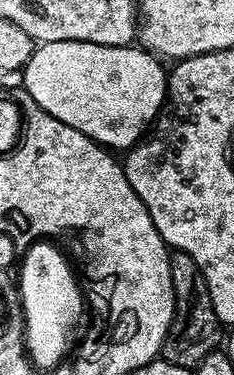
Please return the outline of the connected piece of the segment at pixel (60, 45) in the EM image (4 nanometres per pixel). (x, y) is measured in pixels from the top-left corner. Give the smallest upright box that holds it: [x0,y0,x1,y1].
[21,41,168,149]

